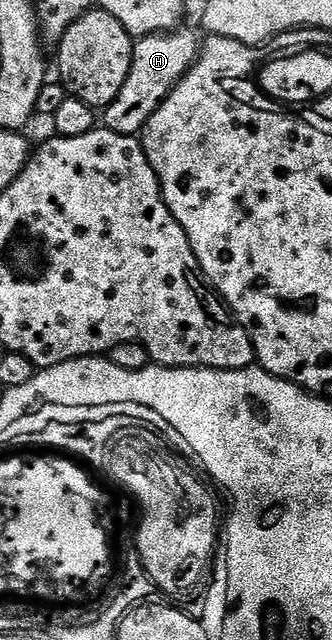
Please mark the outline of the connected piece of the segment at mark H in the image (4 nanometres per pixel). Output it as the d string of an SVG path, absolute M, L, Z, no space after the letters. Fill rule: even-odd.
M186 26L171 32L154 32L142 36L133 45L133 66L127 76L123 90L104 109L103 124L113 132L124 136L137 136L145 124L159 110L159 106L172 93L176 86L192 68L199 55L199 39Z

